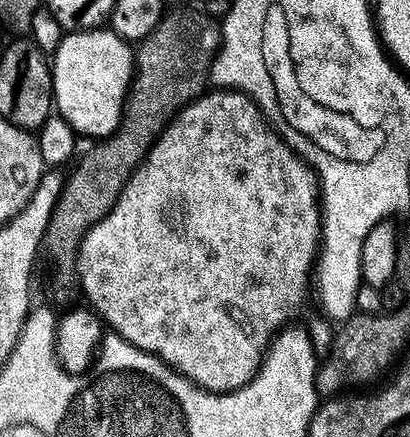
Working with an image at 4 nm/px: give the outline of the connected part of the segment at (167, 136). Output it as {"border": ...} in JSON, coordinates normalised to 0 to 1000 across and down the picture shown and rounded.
{"border":[[[527,201],[522,208],[498,211],[461,233],[446,249],[439,249],[422,270],[400,291],[398,304],[371,327],[359,357],[339,375],[339,384],[317,405],[283,460],[283,469],[244,508],[222,522],[198,547],[190,579],[185,584],[185,620],[190,625],[190,659],[200,677],[212,677],[222,693],[220,705],[237,719],[241,732],[268,760],[302,771],[324,794],[344,794],[344,803],[371,808],[390,817],[407,835],[427,844],[427,851],[456,863],[473,881],[485,881],[493,890],[507,890],[512,899],[563,899],[571,890],[583,890],[590,881],[605,881],[622,863],[622,851],[632,844],[632,833],[641,828],[641,810],[651,805],[651,792],[661,785],[661,773],[702,741],[700,735],[739,698],[739,686],[754,670],[754,645],[763,634],[763,609],[771,586],[778,577],[778,554],[783,549],[783,526],[788,519],[788,481],[780,478],[780,435],[778,412],[759,380],[724,357],[717,346],[693,327],[688,314],[661,293],[654,275],[644,268],[639,252],[595,213],[576,211],[571,204]]]}

